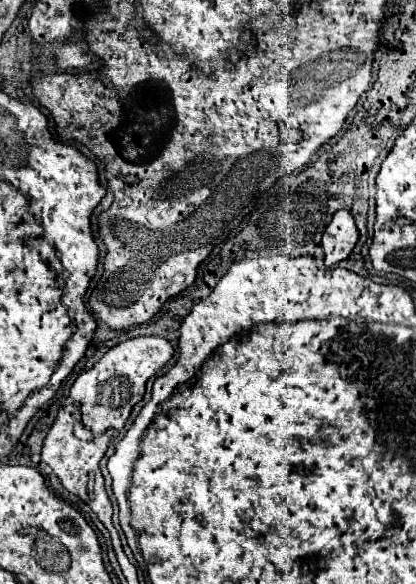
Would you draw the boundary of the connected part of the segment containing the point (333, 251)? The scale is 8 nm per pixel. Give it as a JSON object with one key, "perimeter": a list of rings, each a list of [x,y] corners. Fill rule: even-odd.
{"perimeter":[[[348,210],[336,212],[322,236],[324,264],[328,268],[334,268],[338,262],[346,260],[354,250],[356,242],[358,242],[358,228],[354,224],[352,214]]]}

